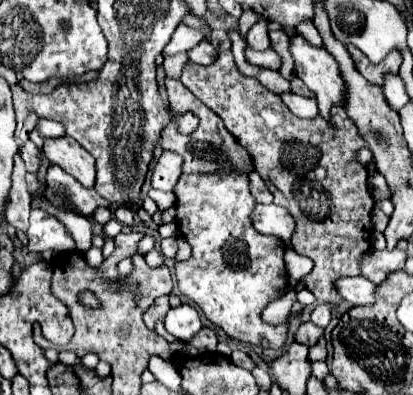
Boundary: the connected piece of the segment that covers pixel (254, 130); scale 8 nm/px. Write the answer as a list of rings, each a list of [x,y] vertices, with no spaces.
[[[230,50],[220,52],[210,66],[194,64],[188,60],[182,70],[182,82],[190,88],[192,94],[198,96],[198,100],[202,100],[210,110],[214,110],[222,118],[226,130],[250,152],[256,172],[262,176],[268,190],[274,194],[274,204],[286,208],[296,220],[296,234],[292,236],[290,242],[298,254],[308,256],[314,262],[314,270],[306,278],[302,278],[306,288],[312,290],[318,302],[340,304],[342,298],[338,296],[334,282],[340,276],[360,274],[358,260],[370,248],[370,238],[372,238],[370,212],[374,206],[366,182],[368,172],[364,166],[356,164],[354,160],[354,152],[364,148],[366,144],[358,136],[358,130],[352,124],[352,120],[344,116],[346,114],[344,108],[332,106],[328,122],[322,116],[316,116],[312,120],[298,118],[288,108],[284,112],[284,102],[278,94],[264,88],[256,78],[248,78],[240,74]]]

